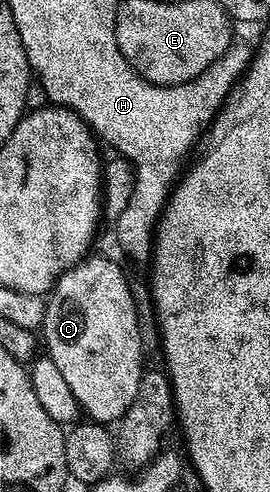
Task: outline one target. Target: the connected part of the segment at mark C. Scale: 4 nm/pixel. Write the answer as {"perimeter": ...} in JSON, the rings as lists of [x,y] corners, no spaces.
{"perimeter":[[[84,258],[82,263],[69,268],[46,296],[41,343],[53,365],[57,365],[61,377],[65,377],[73,397],[77,397],[80,412],[96,423],[115,425],[122,419],[129,405],[133,405],[141,385],[145,370],[143,335],[139,332],[139,311],[135,308],[135,295],[127,284],[126,273],[111,259],[91,258]]]}

